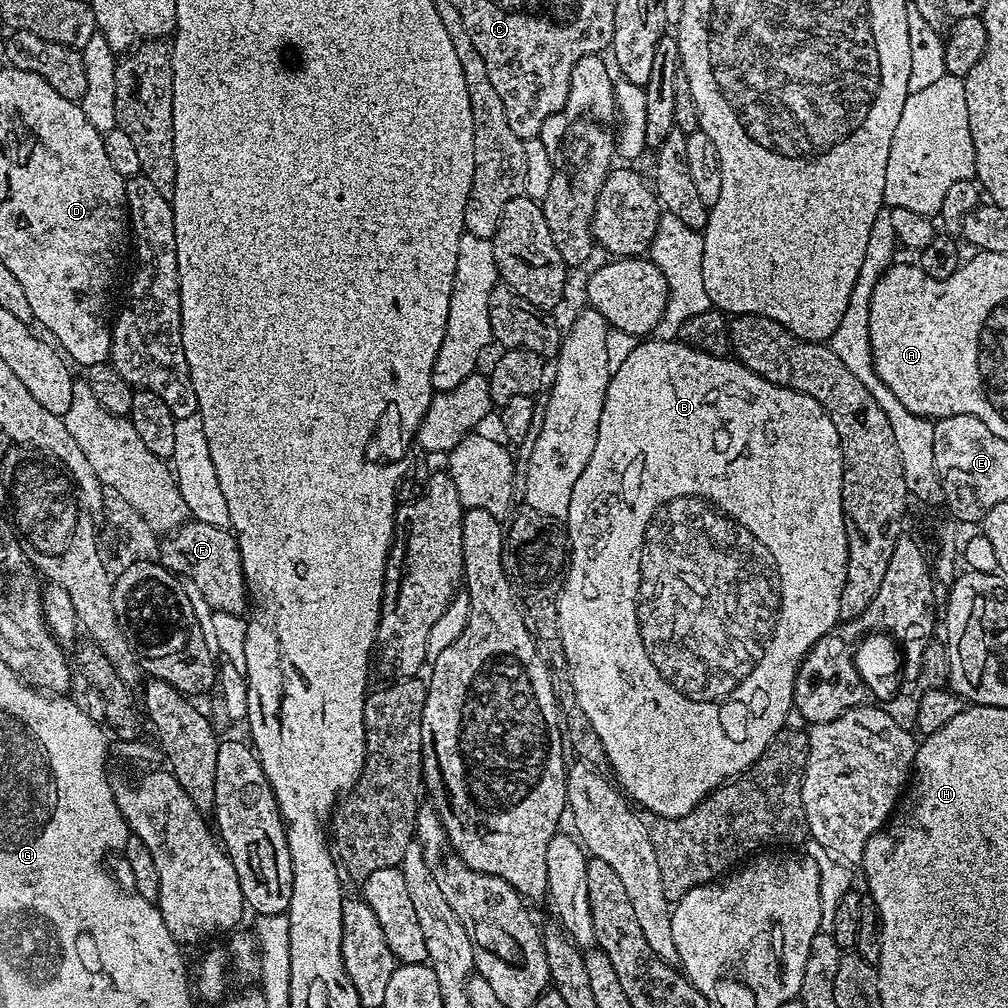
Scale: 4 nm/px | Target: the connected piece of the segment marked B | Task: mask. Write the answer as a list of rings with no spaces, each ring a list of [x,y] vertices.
[[[676,338],[671,340],[645,339],[643,342],[637,343],[636,348],[630,352],[630,358],[621,360],[615,365],[605,394],[605,404],[602,408],[599,436],[596,439],[594,454],[590,454],[590,462],[586,462],[586,470],[582,470],[582,478],[578,478],[578,482],[574,482],[574,494],[570,494],[570,510],[566,521],[566,531],[570,541],[570,563],[568,577],[564,580],[564,589],[561,590],[556,605],[558,606],[560,637],[568,659],[568,669],[572,675],[576,700],[582,706],[586,718],[590,718],[590,722],[594,726],[594,734],[598,734],[598,738],[602,742],[607,763],[609,765],[612,763],[613,773],[611,772],[611,775],[614,777],[615,783],[619,785],[625,797],[633,805],[641,804],[646,811],[652,812],[653,817],[678,818],[690,814],[714,789],[746,771],[767,750],[781,728],[789,723],[788,712],[790,716],[794,708],[792,695],[800,663],[822,637],[827,636],[837,627],[840,620],[842,586],[848,577],[848,522],[844,518],[844,507],[842,506],[843,481],[844,455],[840,449],[838,430],[834,426],[831,414],[812,396],[807,396],[806,393],[793,388],[783,388],[774,382],[766,382],[766,378],[754,374],[735,358],[711,356]]]

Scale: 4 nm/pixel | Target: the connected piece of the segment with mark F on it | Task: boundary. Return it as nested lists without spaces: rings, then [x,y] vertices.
[[[192,520],[167,533],[163,540],[169,552],[168,571],[198,586],[207,602],[250,602],[248,587],[244,584],[240,547],[228,528],[206,526],[206,522]]]

